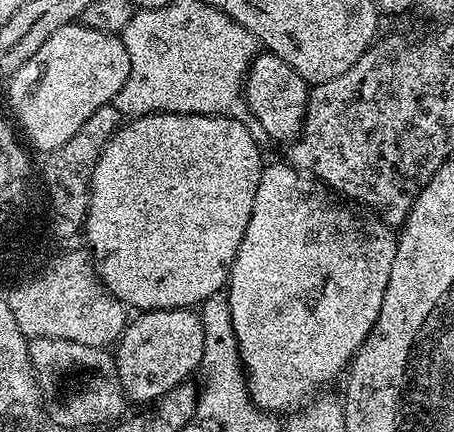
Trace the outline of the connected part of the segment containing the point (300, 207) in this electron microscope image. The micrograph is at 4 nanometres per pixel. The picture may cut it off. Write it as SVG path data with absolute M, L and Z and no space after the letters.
M281 161L281 163L272 163L269 167L267 164L261 170L258 193L254 193L254 209L250 213L246 233L242 233L242 245L238 245L238 253L232 263L232 271L228 275L226 284L230 317L233 318L233 329L240 349L240 357L243 359L242 367L247 374L248 397L261 411L295 412L297 409L311 404L314 396L325 390L323 387L327 383L332 383L340 374L340 378L345 374L346 368L356 355L356 350L363 345L364 338L370 334L372 327L378 321L378 313L382 309L382 297L386 293L386 285L390 281L390 269L394 265L397 238L397 232L387 223L383 223L371 213L365 213L363 210L341 201L319 179L312 178L306 171L299 171L291 163Z

